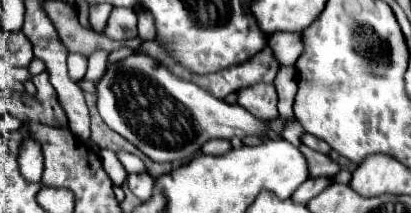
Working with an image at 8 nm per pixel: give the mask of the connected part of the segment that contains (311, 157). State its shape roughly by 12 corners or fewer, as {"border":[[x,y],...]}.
{"border":[[299,147],[312,165],[312,177],[336,175],[340,165],[330,157]]}

